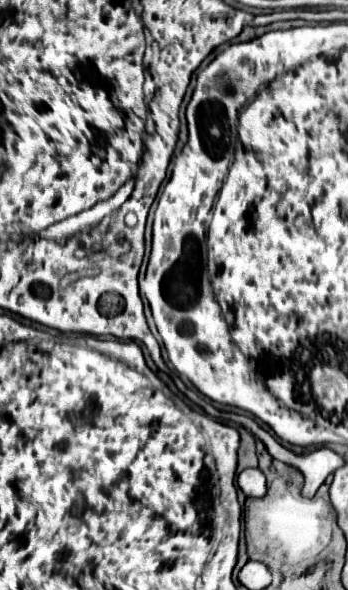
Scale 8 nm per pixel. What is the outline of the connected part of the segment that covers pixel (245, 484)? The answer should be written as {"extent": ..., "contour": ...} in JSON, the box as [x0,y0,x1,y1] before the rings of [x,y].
{"extent":[237,468,267,497],"contour":[[[247,468],[237,475],[237,485],[247,497],[263,497],[267,487],[265,487],[265,477],[259,468]]]}

